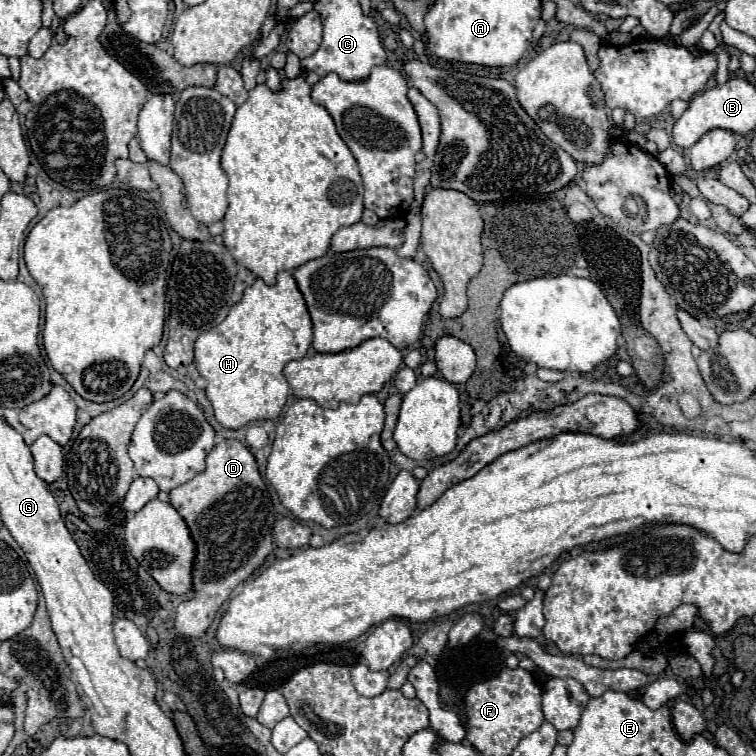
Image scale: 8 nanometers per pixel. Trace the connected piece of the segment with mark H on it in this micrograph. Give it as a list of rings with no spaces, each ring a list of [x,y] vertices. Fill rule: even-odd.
[[[281,271],[277,275],[277,283],[271,287],[261,279],[255,279],[255,283],[245,291],[243,299],[229,309],[227,319],[215,329],[201,333],[195,341],[195,365],[201,377],[207,381],[205,395],[213,405],[215,419],[227,429],[241,429],[251,421],[275,419],[289,395],[289,383],[283,377],[283,367],[293,359],[305,357],[311,347],[311,339],[311,317],[293,275],[289,271]]]

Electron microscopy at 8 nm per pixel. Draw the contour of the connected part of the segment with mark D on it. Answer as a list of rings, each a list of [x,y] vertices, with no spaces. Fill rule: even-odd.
[[[225,439],[217,443],[207,453],[205,471],[197,473],[191,481],[175,487],[169,493],[169,505],[177,509],[183,521],[189,527],[191,539],[195,541],[195,559],[193,559],[193,593],[189,601],[179,603],[175,629],[185,637],[201,637],[215,619],[219,607],[229,599],[237,585],[241,585],[257,567],[263,565],[267,555],[273,551],[273,523],[275,523],[275,509],[269,497],[265,482],[259,475],[257,463],[253,453],[237,439]]]

